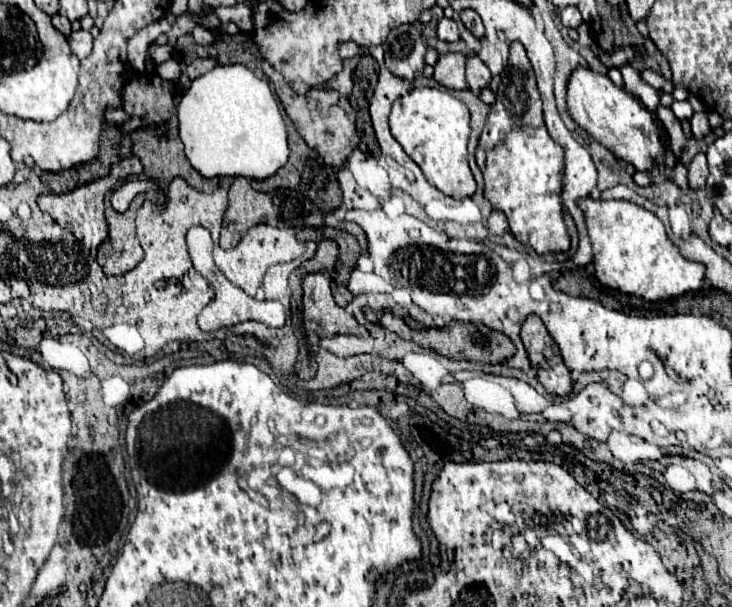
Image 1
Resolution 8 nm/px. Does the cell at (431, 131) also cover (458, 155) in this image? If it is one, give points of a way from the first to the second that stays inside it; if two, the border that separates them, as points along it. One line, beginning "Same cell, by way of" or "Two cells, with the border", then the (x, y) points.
Same cell, by way of (450, 140)

